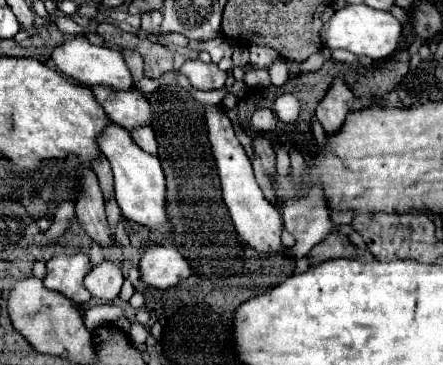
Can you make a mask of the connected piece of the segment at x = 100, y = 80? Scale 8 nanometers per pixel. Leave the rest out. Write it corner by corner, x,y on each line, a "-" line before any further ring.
73,37
73,39
65,41
63,45
55,47
55,51
51,53
51,59
59,67
59,71
63,71
67,77
73,77
75,81
79,81
85,87
107,85
115,91
133,89
133,79
131,79
129,69
125,67
121,51
107,49
107,47
97,47
97,45
89,43
87,37

